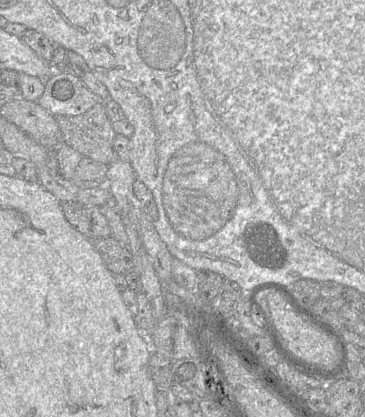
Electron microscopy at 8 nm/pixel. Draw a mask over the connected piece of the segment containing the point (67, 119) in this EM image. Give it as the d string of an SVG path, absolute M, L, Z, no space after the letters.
M104 101L77 116L55 116L65 143L83 157L110 165L117 158L114 151L116 132L106 114Z

